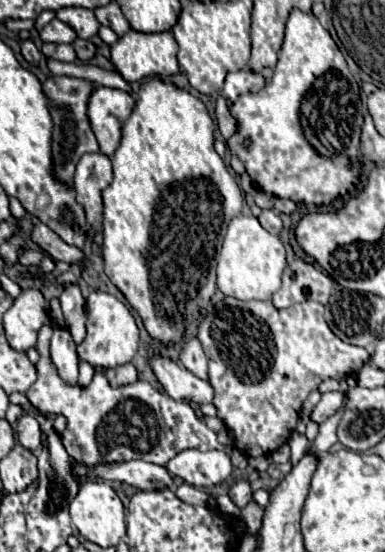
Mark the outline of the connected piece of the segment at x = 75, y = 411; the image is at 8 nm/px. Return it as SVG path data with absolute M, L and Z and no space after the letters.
M50 324L40 330L36 344L36 350L40 354L40 360L36 364L38 380L30 386L26 396L30 404L44 416L62 414L68 420L68 426L62 432L62 444L72 460L82 464L100 464L140 458L144 462L164 466L170 458L188 448L224 450L226 454L232 452L232 448L222 446L216 440L216 434L196 418L190 404L176 402L164 396L146 380L136 380L134 384L112 388L106 374L102 370L96 370L88 386L66 386L66 382L58 378L58 370L50 358L48 332L52 332Z

